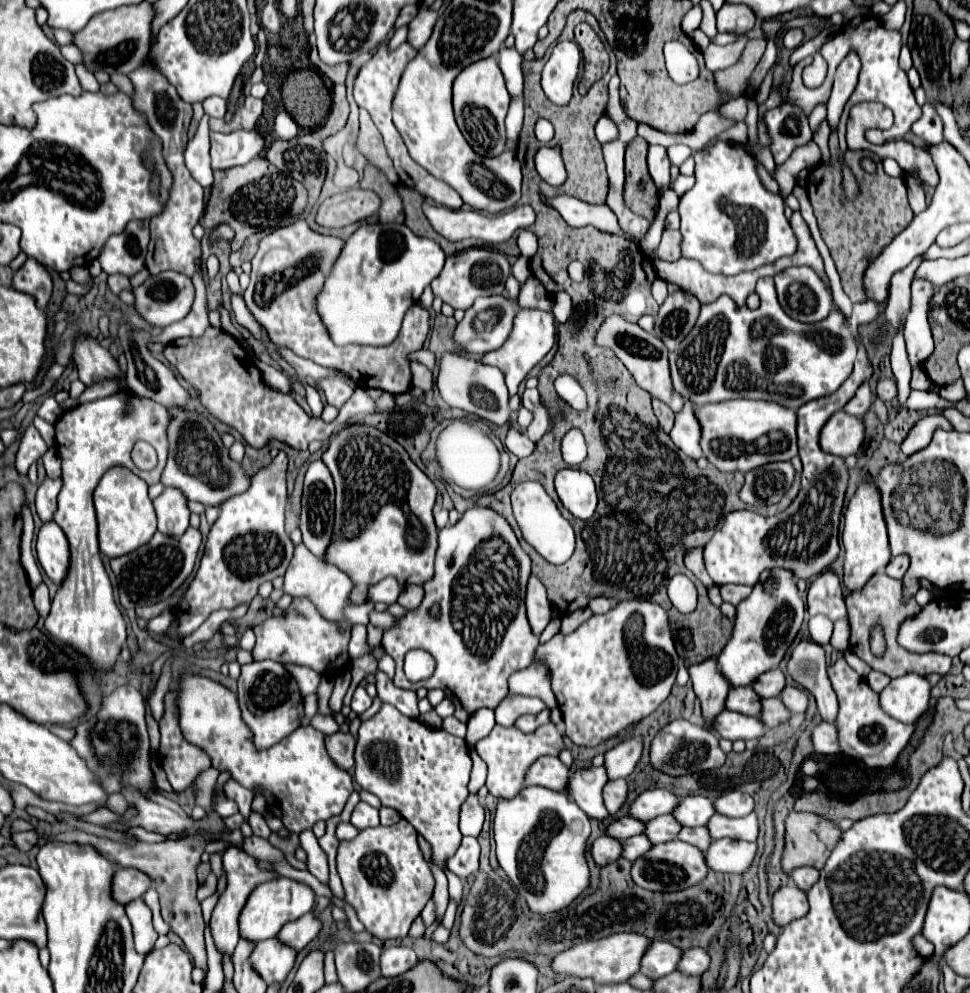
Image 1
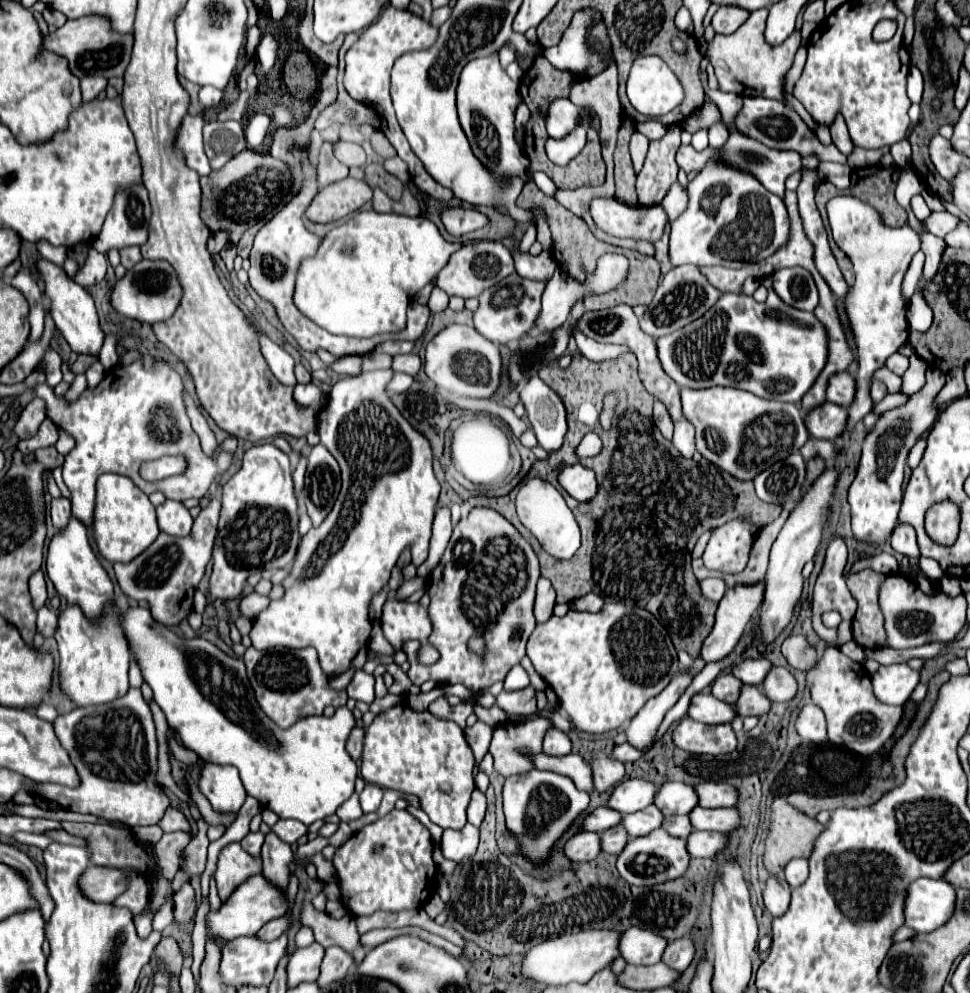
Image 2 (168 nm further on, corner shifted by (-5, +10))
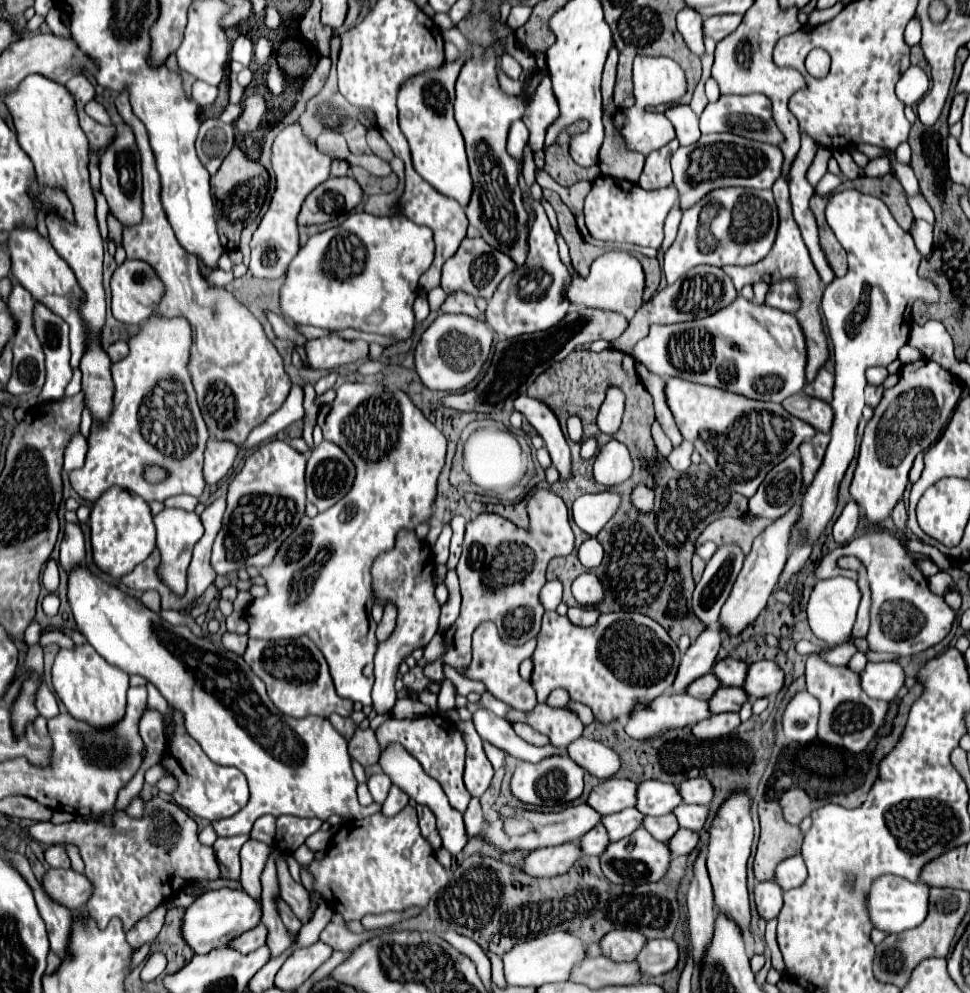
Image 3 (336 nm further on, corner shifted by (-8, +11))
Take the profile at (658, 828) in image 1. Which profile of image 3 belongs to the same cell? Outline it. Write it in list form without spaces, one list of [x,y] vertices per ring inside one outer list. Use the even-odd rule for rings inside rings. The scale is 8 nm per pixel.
[[[631,807],[631,809],[623,809],[619,813],[603,815],[601,825],[607,829],[609,841],[619,841],[619,839],[631,835],[637,827],[641,827],[641,819],[643,819],[643,815]]]

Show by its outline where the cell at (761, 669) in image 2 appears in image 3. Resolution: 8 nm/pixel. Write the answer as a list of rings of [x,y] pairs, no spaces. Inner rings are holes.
[[[725,657],[713,665],[711,673],[719,679],[721,685],[741,687],[743,677],[747,673],[747,663],[743,663],[741,659],[735,659],[735,657]]]

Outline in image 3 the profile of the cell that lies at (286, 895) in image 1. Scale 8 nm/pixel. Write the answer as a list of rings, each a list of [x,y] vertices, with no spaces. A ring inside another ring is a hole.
[[[215,889],[207,891],[205,895],[197,897],[189,907],[185,907],[181,919],[181,935],[183,941],[191,947],[191,951],[201,955],[219,949],[221,945],[227,945],[227,941],[239,937],[239,933],[253,929],[259,921],[261,921],[261,905],[255,899],[251,899],[245,891]]]

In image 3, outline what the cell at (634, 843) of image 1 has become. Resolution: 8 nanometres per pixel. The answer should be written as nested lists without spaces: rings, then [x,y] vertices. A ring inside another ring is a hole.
[[[595,825],[591,831],[587,831],[579,839],[579,847],[583,849],[585,855],[599,855],[599,853],[603,853],[603,849],[607,845],[609,845],[609,837],[607,837],[607,831],[603,829],[603,825]]]

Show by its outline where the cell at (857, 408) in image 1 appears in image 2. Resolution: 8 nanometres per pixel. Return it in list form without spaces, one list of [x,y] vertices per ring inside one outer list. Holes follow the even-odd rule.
[[[850,372],[836,374],[836,378],[832,378],[832,382],[828,384],[828,400],[838,406],[848,408],[854,402],[856,390],[858,390],[858,386],[856,386],[854,374],[850,374]]]

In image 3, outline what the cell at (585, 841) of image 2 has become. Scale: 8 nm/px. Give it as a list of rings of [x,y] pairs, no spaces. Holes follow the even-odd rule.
[[[577,843],[537,849],[525,855],[521,871],[529,877],[557,877],[561,873],[567,873],[579,855],[581,849]]]

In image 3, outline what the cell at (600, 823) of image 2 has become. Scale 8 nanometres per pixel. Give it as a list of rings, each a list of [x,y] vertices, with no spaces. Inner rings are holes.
[[[471,799],[467,811],[463,813],[465,821],[465,831],[469,839],[481,837],[489,844],[501,850],[501,853],[507,853],[510,850],[515,851],[535,851],[541,847],[553,847],[553,845],[563,845],[577,841],[583,833],[593,829],[599,823],[599,813],[595,813],[587,803],[581,805],[571,805],[559,813],[545,813],[545,811],[529,811],[529,809],[519,809],[510,806],[504,806],[504,823],[502,823],[502,832],[495,832],[491,829],[493,823],[485,823],[479,799]],[[512,816],[512,828],[508,828],[508,822]]]

